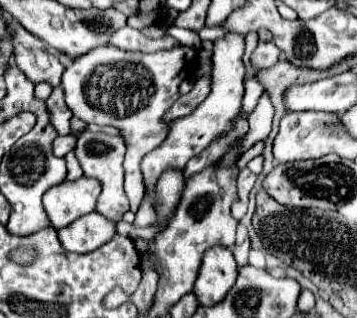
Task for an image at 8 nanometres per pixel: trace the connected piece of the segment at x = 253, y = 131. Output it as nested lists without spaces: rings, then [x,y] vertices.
[[[265,91],[257,103],[257,107],[253,109],[253,113],[247,117],[249,119],[249,133],[243,141],[243,151],[249,149],[253,143],[265,139],[271,133],[271,121],[275,115],[275,107],[271,103],[269,93]]]

